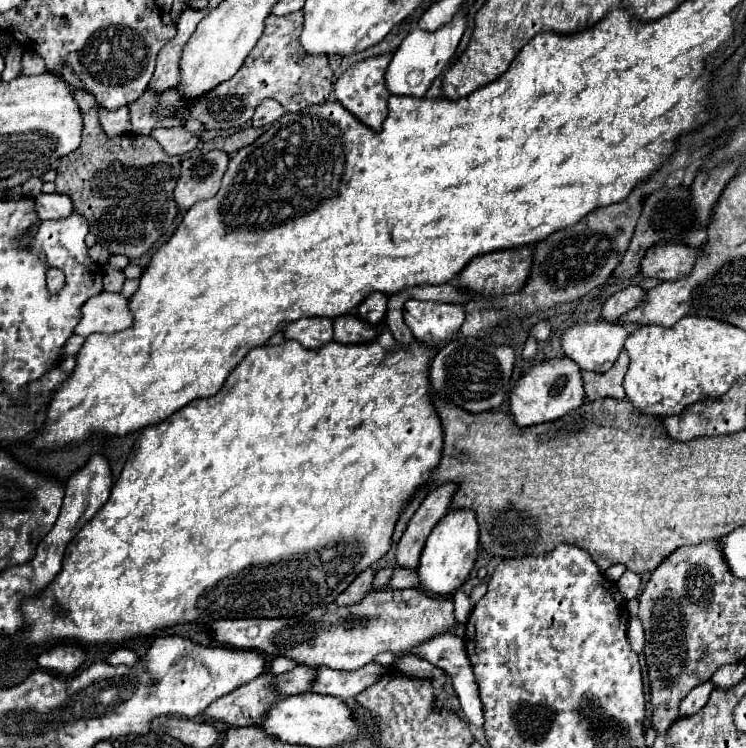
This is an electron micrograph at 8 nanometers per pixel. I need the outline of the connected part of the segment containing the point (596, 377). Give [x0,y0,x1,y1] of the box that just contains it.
[583,351,629,399]

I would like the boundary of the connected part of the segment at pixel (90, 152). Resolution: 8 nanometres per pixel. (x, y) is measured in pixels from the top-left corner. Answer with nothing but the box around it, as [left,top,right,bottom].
[55,91,181,259]

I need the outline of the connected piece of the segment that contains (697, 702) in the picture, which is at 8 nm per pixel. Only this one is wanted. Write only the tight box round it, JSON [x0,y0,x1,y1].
[681,681,715,715]

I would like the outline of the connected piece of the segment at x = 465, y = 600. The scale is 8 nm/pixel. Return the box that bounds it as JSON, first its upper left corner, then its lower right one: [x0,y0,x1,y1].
[453,589,473,623]

